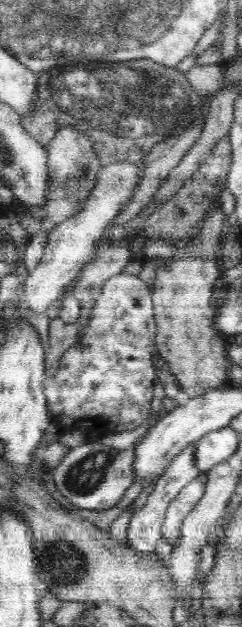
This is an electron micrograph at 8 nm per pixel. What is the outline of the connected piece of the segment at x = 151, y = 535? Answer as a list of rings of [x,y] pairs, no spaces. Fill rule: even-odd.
[[[191,444],[189,448],[185,448],[185,452],[175,456],[171,464],[166,468],[166,471],[158,478],[154,484],[153,492],[149,494],[147,502],[144,506],[137,511],[131,518],[125,544],[127,547],[137,551],[137,553],[150,553],[155,551],[157,542],[162,540],[163,531],[162,527],[166,518],[166,513],[169,507],[169,503],[183,490],[186,484],[189,484],[191,480],[197,479],[199,471],[197,471],[197,463],[195,463],[196,444]]]

